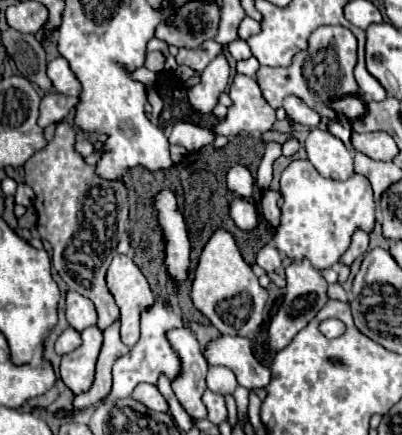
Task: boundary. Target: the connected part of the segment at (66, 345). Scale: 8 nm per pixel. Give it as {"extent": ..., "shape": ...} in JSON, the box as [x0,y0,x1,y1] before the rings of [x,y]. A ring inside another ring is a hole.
{"extent":[56,327,82,355],"shape":[[[66,327],[64,333],[58,337],[56,341],[56,351],[60,355],[66,355],[70,351],[74,351],[78,345],[82,345],[82,339],[80,339],[80,333],[74,329],[74,327]]]}

